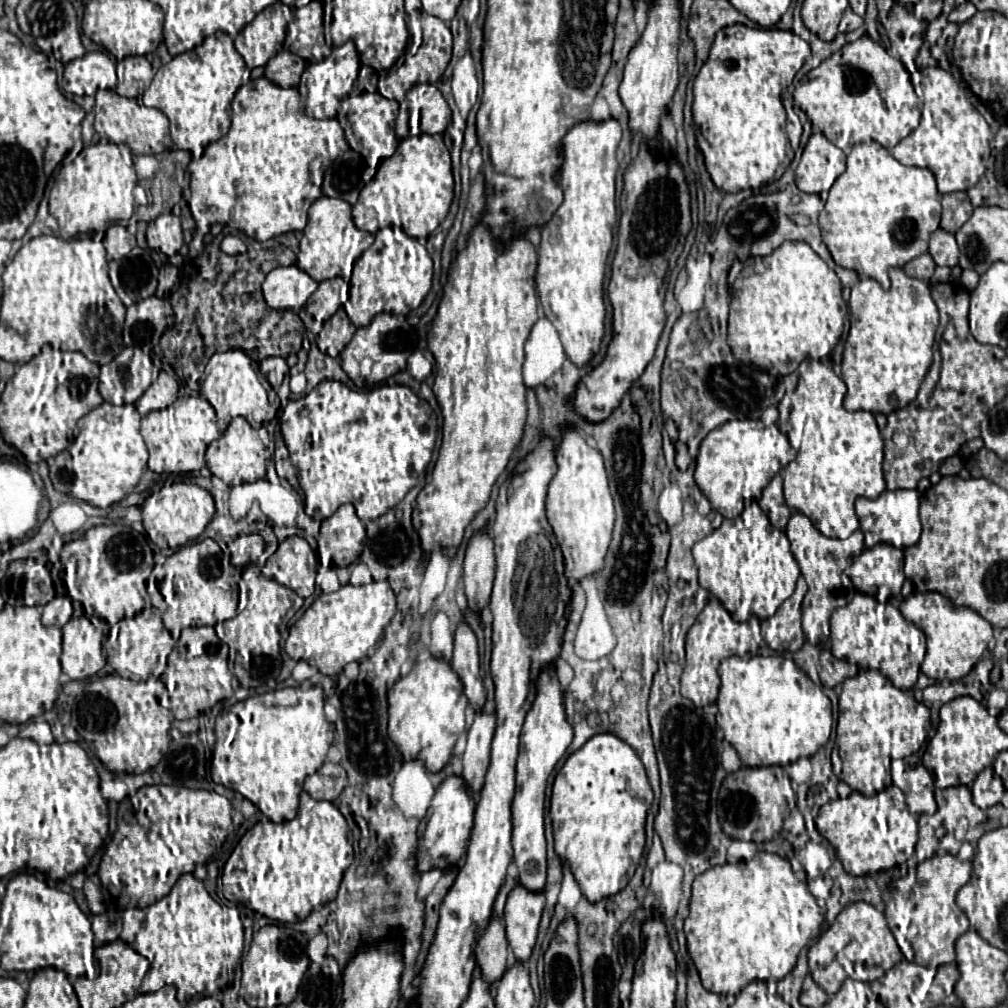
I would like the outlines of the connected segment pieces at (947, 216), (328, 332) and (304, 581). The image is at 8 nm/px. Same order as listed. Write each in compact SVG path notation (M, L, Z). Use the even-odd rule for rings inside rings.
M964 191L942 195L942 223L940 227L948 233L956 233L972 215L974 207Z
M338 309L326 323L324 329L317 336L316 344L318 349L324 355L330 357L338 357L340 351L346 347L346 343L350 343L352 335L354 335L356 327L352 325L352 321L348 319L344 309Z
M296 535L288 537L266 565L278 583L294 589L300 597L310 597L314 593L318 555L306 539Z

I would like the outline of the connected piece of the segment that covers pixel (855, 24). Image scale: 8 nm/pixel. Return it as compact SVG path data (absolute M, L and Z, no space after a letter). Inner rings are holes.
M848 9L848 11L844 13L844 17L842 17L842 21L840 21L838 31L840 31L840 33L848 33L848 31L854 31L854 29L858 29L858 27L862 27L862 25L864 25L864 19L858 17L858 15L854 15L852 9Z

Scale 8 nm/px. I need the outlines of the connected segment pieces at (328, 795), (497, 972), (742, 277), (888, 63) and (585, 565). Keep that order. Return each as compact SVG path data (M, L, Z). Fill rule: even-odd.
M326 761L314 775L304 781L304 791L314 799L324 799L334 803L342 789L346 787L346 771L338 763Z
M488 925L476 943L476 961L482 967L484 979L494 983L508 967L508 939L504 925Z
M786 241L772 255L758 257L746 265L732 285L732 303L728 317L728 343L742 363L754 363L770 375L788 375L796 371L804 357L818 359L829 355L842 335L848 305L842 299L842 285L836 273L806 243Z
M868 35L860 37L854 43L846 43L840 51L804 75L794 89L794 103L808 115L814 129L822 131L830 143L842 149L848 149L866 139L874 139L882 147L890 149L908 137L920 123L920 101L910 83L910 73L902 61L890 57L886 49L874 43Z
M566 431L556 453L556 463L558 471L548 487L546 515L564 555L566 579L582 581L584 577L602 571L614 529L614 503L602 455L588 447L580 433Z

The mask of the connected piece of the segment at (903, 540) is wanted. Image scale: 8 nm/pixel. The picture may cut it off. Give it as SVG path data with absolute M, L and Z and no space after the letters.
M916 489L884 491L876 499L858 497L856 499L856 515L860 519L860 529L864 533L866 547L874 547L876 543L890 543L898 549L914 545L922 531L920 519L918 519L921 498L921 494Z

